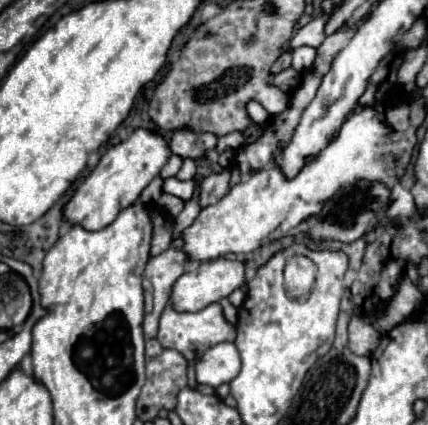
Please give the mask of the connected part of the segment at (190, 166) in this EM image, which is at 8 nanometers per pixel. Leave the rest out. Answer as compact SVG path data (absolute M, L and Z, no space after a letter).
M186 158L180 172L176 174L178 180L192 180L196 176L196 162L192 158Z

